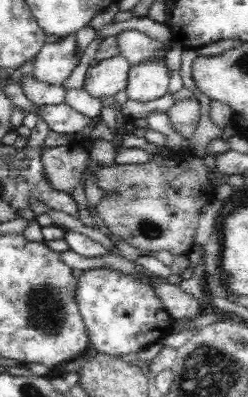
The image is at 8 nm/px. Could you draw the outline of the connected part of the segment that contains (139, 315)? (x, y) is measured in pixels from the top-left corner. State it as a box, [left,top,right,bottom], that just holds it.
[76,268,171,358]

